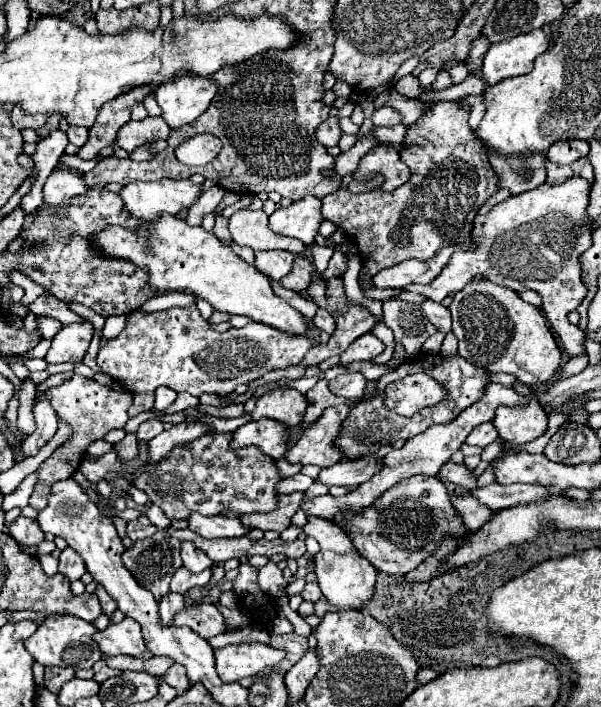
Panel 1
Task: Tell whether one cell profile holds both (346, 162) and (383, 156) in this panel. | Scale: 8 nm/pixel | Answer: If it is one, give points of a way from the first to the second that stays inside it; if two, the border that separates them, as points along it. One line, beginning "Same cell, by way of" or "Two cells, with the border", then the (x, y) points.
Two cells, with the border (353, 174), (357, 170), (357, 167), (359, 166), (359, 161), (371, 149), (374, 149), (376, 146), (379, 146), (380, 144)

